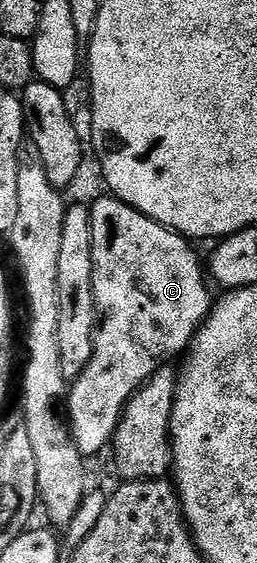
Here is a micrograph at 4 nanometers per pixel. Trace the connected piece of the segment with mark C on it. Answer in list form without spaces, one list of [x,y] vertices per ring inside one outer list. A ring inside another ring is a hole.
[[[104,194],[96,204],[90,205],[93,230],[93,290],[98,324],[95,349],[89,366],[70,385],[65,408],[69,413],[69,427],[75,444],[84,457],[95,456],[110,445],[123,411],[132,396],[146,384],[147,379],[161,367],[170,365],[171,359],[182,357],[190,348],[203,319],[211,313],[213,295],[207,289],[205,264],[199,261],[188,237],[171,231],[156,220],[150,220],[123,200]]]

